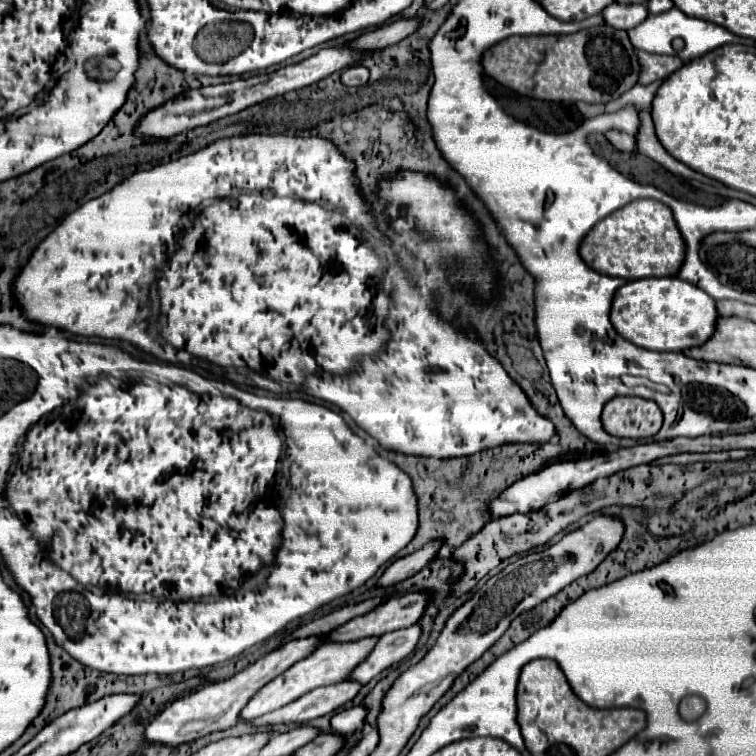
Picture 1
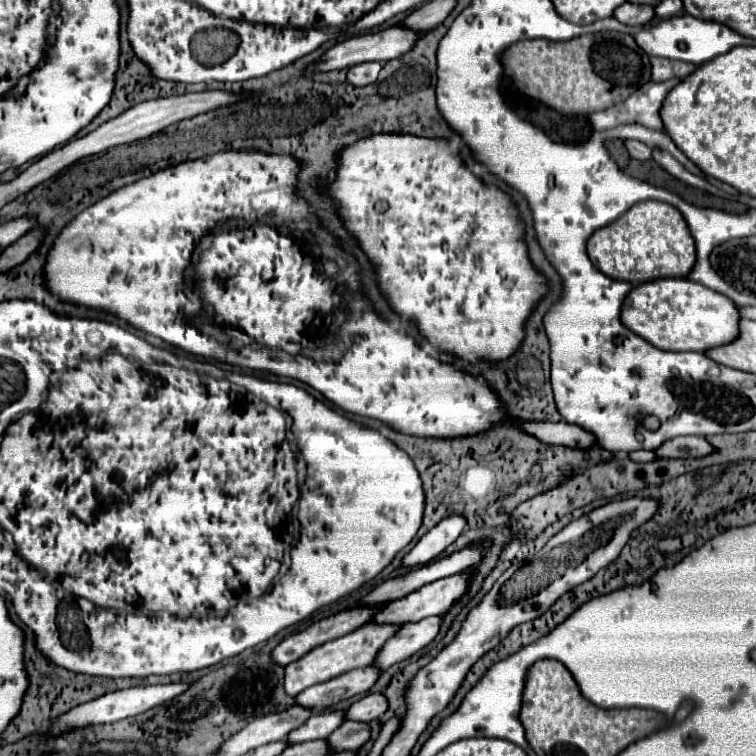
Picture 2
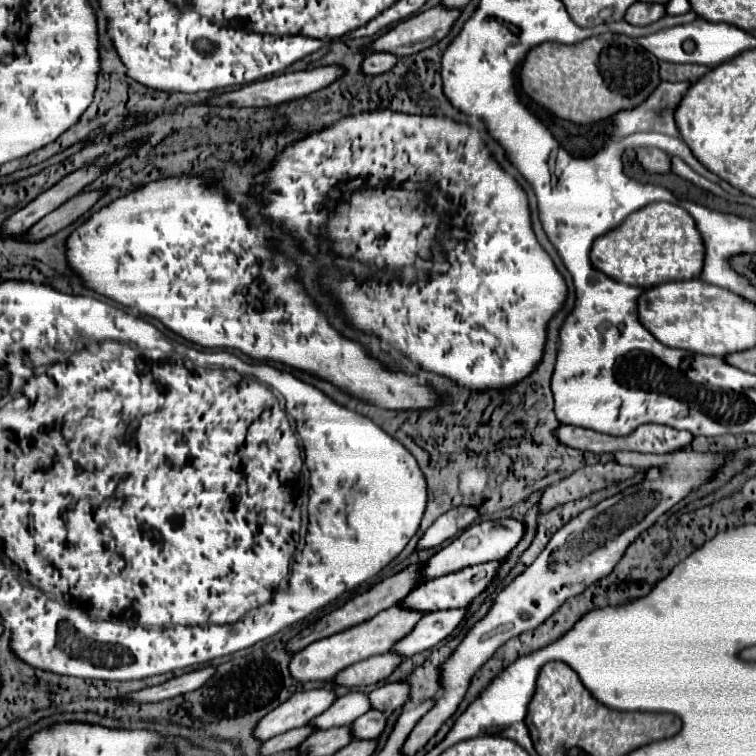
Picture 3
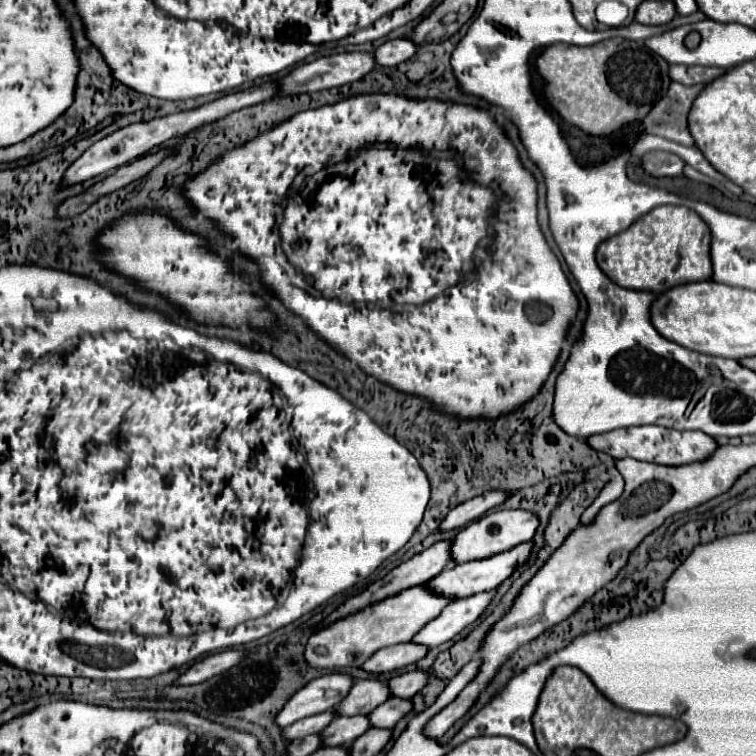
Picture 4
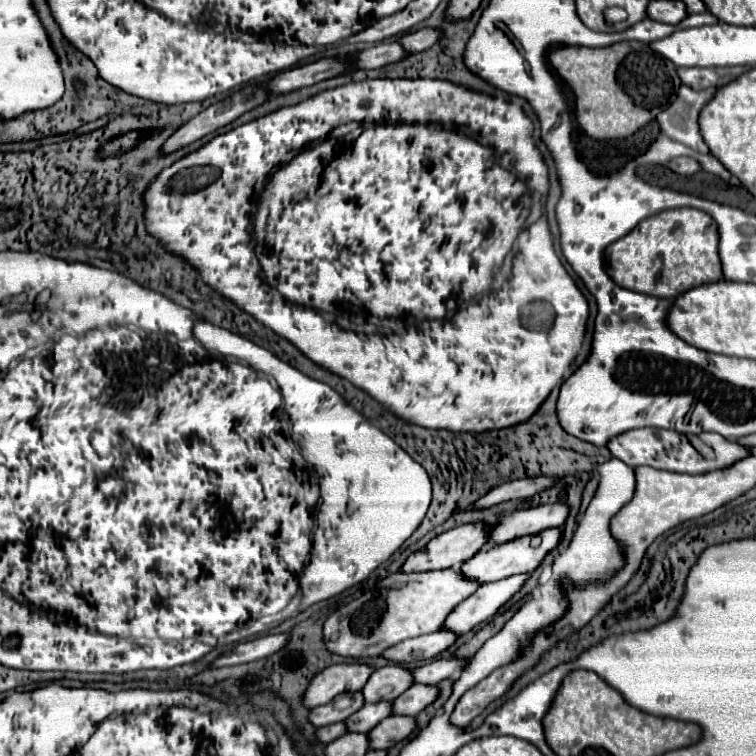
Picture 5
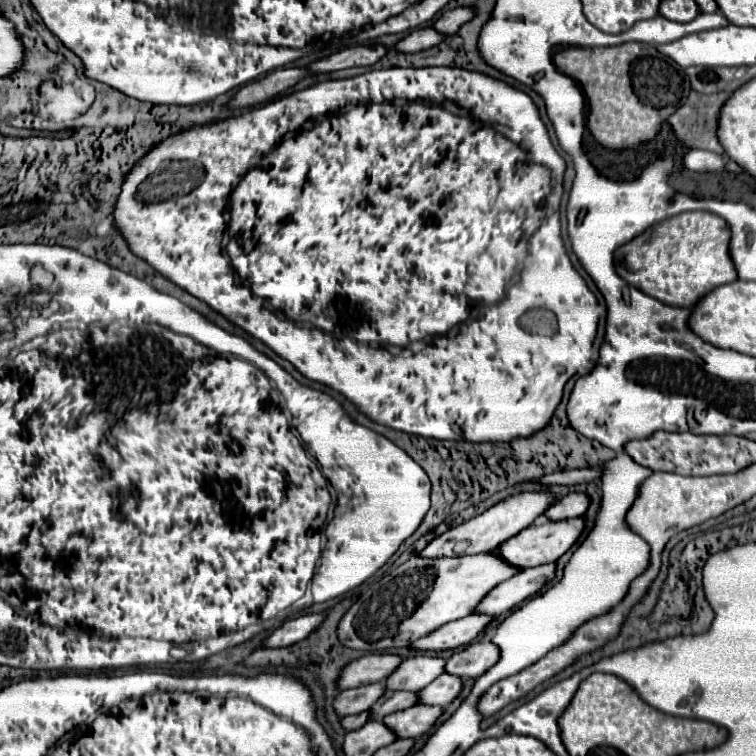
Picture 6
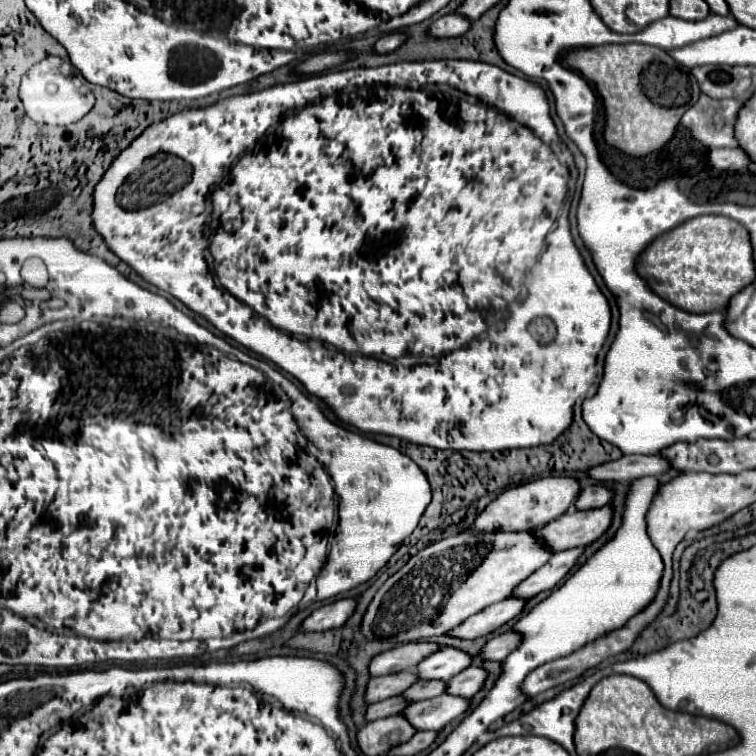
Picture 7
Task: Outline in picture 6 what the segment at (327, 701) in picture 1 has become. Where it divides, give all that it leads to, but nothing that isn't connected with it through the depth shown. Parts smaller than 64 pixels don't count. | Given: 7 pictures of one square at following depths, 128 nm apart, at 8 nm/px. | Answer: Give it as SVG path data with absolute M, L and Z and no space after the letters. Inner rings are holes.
M470 614L460 620L444 624L430 636L416 640L412 646L416 650L436 650L436 652L468 646L492 620L494 616L488 616L488 614Z

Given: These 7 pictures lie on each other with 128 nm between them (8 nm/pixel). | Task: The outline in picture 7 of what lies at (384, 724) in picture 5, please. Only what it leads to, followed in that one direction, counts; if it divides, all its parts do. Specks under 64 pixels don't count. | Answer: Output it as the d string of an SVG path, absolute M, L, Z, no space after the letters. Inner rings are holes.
M442 694L438 698L412 702L404 710L404 716L412 722L412 726L420 730L442 730L448 722L462 718L468 712L468 708L470 700L462 696Z

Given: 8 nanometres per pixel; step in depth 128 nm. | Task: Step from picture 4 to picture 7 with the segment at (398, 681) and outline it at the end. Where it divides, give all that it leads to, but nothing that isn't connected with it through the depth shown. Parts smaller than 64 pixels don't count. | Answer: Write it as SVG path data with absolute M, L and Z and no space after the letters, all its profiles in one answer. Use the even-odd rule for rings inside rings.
M504 632L496 638L492 638L484 648L482 648L482 654L476 656L476 664L482 664L484 660L496 660L496 662L502 662L516 646L518 646L518 638L522 638L520 634L516 632Z

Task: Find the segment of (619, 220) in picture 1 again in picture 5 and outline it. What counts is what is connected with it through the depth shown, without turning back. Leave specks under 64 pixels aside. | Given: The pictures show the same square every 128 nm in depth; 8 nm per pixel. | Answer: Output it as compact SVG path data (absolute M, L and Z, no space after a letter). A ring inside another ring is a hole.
M694 208L664 210L642 220L638 228L610 244L604 256L610 266L608 274L618 286L666 300L676 300L696 286L724 278L718 258L718 226L710 214Z

